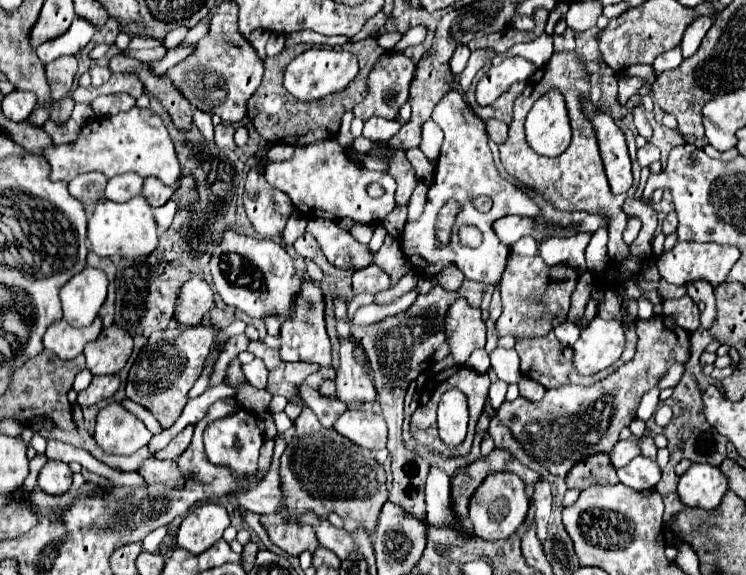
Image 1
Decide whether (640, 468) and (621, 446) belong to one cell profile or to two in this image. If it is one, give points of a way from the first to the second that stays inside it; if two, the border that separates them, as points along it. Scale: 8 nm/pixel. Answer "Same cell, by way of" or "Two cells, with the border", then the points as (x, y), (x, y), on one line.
Two cells, with the border (617, 470), (621, 469), (622, 467), (625, 467), (628, 463), (630, 463), (630, 461), (632, 461), (632, 459), (638, 458), (641, 454)

